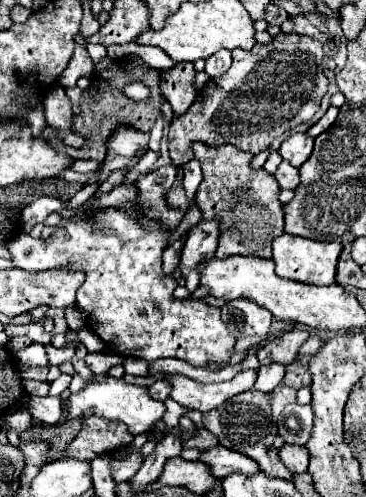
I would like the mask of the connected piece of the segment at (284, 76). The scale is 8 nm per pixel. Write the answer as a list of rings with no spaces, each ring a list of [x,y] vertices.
[[[278,34],[268,44],[256,44],[252,50],[232,50],[234,62],[230,70],[214,78],[198,92],[192,108],[170,124],[168,148],[176,166],[192,160],[190,144],[204,142],[208,146],[234,144],[244,152],[258,154],[266,150],[274,138],[286,130],[308,122],[320,108],[320,100],[328,90],[324,76],[322,42],[300,34]]]

